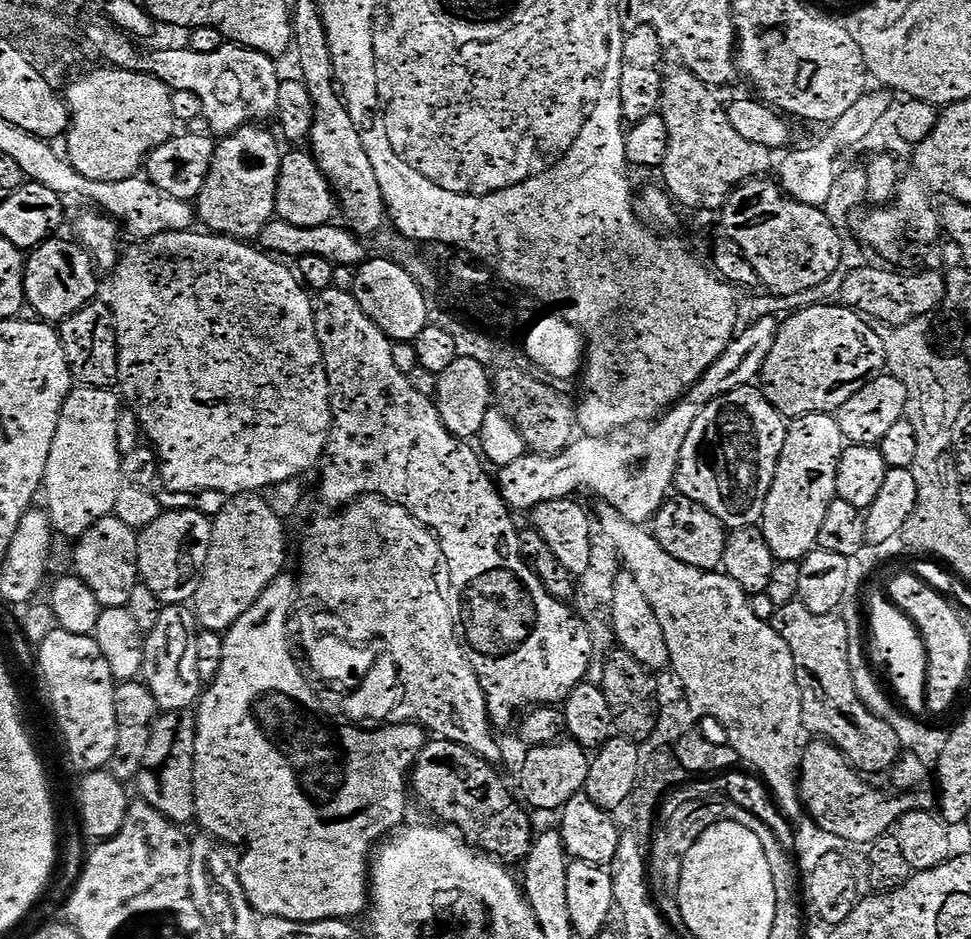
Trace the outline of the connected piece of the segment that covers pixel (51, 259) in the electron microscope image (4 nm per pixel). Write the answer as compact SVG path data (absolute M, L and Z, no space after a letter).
M49 238L39 248L31 249L22 268L24 299L27 307L37 312L44 322L63 322L75 312L89 307L96 296L94 261L79 243Z

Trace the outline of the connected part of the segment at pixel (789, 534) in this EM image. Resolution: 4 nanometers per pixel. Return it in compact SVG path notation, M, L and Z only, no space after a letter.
M835 415L805 416L789 427L778 470L766 498L766 510L758 525L777 562L803 561L803 556L819 545L826 510L830 510L832 501L837 499L835 476L845 447Z

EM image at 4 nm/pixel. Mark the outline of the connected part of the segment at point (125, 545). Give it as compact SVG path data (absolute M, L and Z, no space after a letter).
M116 515L104 516L92 525L84 540L76 548L72 560L76 563L75 575L87 584L96 595L101 609L122 608L129 603L132 579L138 576L138 532L126 526Z

